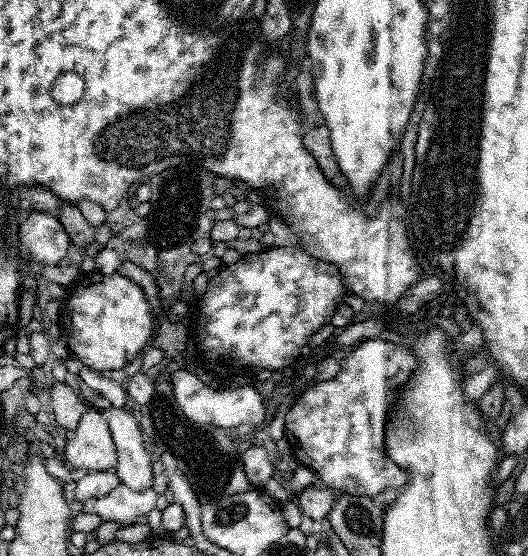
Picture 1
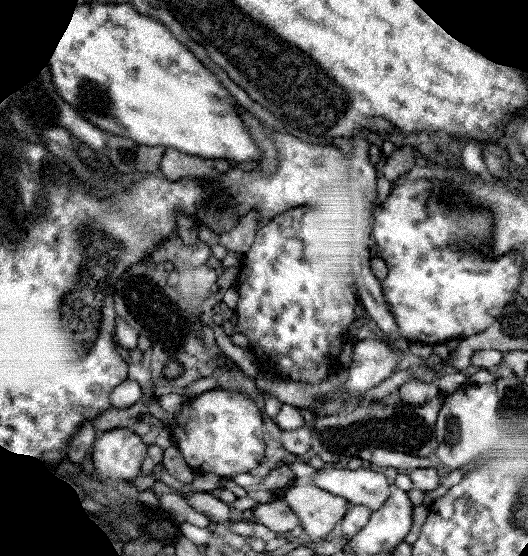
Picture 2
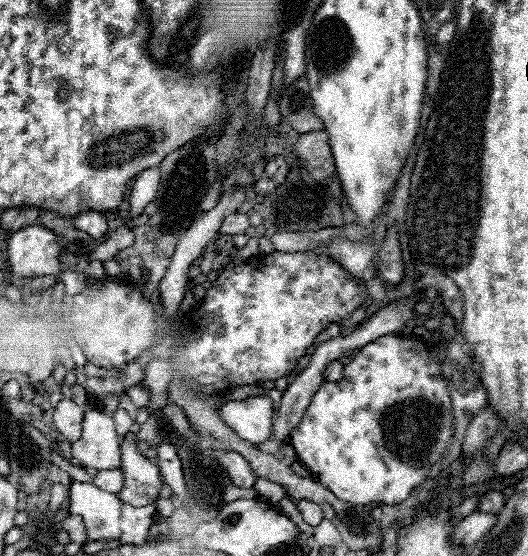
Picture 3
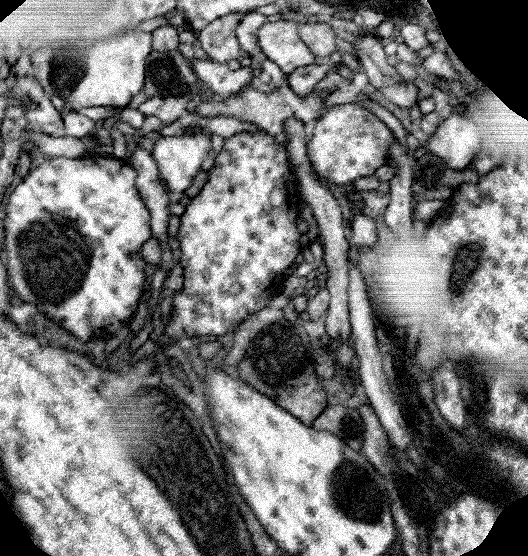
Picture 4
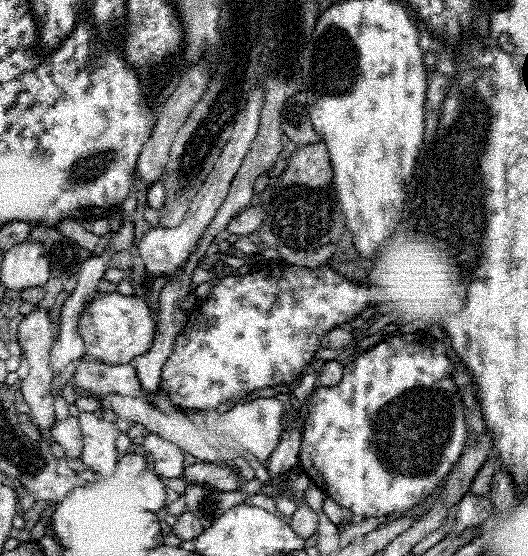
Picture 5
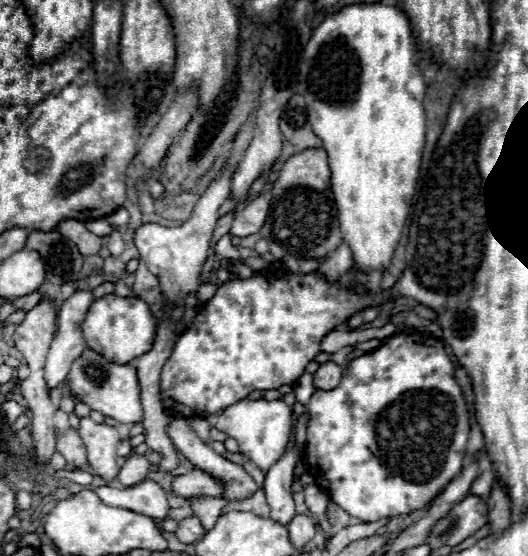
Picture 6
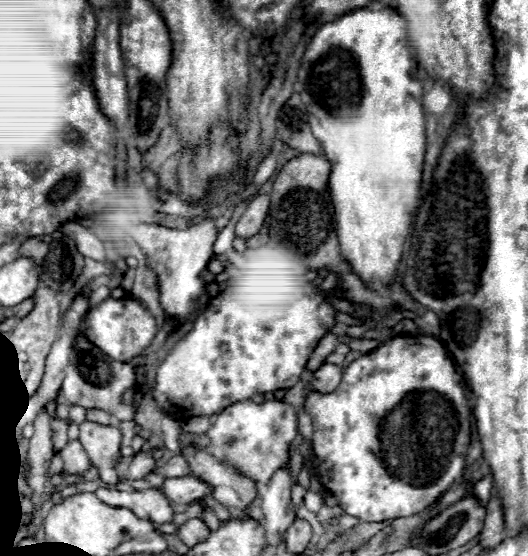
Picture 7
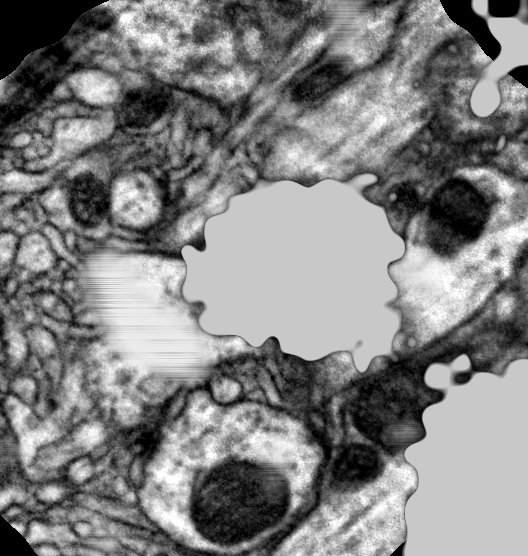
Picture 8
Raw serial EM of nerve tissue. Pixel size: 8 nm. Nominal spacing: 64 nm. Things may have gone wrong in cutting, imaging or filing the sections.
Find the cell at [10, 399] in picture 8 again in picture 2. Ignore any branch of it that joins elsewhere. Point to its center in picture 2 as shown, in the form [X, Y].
[466, 425]

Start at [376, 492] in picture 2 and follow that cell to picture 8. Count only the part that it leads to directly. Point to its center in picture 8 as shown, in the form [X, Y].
[13, 334]

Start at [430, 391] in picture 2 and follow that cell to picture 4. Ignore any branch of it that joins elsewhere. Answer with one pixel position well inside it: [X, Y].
[169, 110]

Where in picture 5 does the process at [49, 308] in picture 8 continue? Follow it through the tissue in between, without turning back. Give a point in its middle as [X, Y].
[129, 467]

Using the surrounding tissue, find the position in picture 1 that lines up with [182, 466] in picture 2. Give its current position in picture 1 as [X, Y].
[61, 306]

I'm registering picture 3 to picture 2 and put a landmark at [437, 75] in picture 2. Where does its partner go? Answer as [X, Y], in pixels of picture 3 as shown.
[527, 320]

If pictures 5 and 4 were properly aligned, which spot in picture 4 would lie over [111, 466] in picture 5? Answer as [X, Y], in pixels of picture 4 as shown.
[260, 36]

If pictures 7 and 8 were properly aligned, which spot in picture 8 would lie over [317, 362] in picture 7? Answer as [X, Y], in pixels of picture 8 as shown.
[233, 372]

